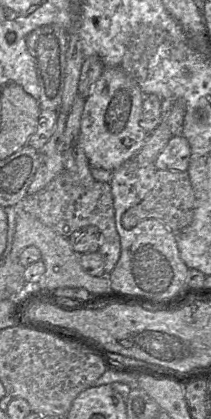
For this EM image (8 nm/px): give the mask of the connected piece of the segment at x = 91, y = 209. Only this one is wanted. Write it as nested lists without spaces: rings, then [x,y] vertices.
[[[64,169],[45,188],[32,195],[27,194],[21,201],[21,208],[66,238],[82,227],[88,225],[98,227],[103,235],[103,243],[98,252],[104,261],[105,274],[109,275],[112,272],[120,257],[121,243],[115,225],[110,183],[95,181],[92,186],[75,184],[70,173]]]

